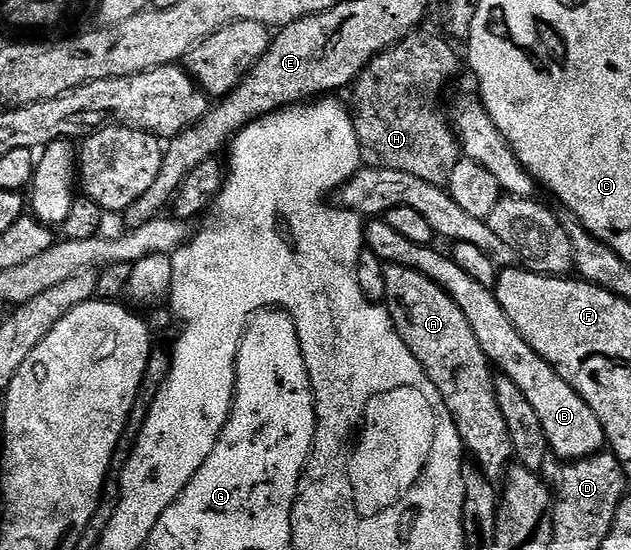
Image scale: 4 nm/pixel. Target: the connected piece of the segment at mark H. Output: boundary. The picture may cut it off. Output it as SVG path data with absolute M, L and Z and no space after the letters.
M424 28L417 29L407 34L398 44L374 56L357 75L350 90L350 113L360 145L360 160L364 166L410 172L410 176L418 176L418 180L426 180L435 186L444 186L450 172L454 172L454 164L458 164L462 157L460 140L449 115L447 118L442 111L436 110L431 93L438 93L439 87L446 85L459 72L462 58L452 51L451 41L441 38L436 34L427 34Z

